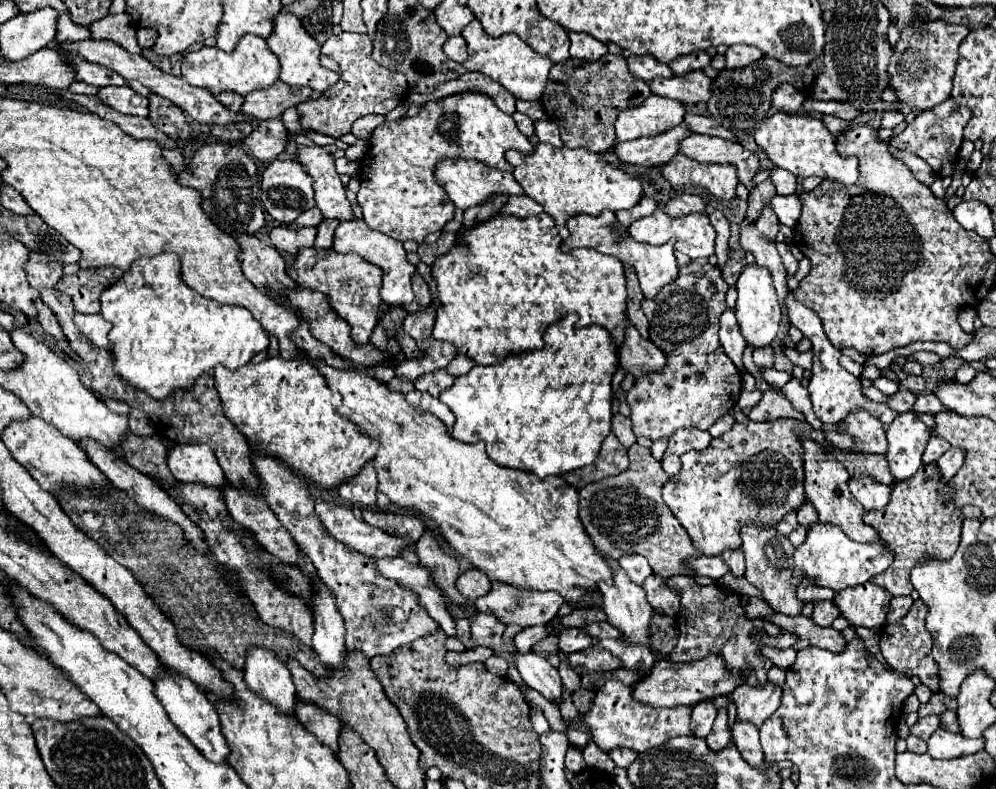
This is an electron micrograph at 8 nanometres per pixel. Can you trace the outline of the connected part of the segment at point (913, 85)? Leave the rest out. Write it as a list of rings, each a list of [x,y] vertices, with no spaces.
[[[930,21],[926,29],[904,29],[888,65],[890,85],[896,89],[904,105],[926,111],[950,97],[958,45],[968,33],[968,27],[946,25],[944,21]]]

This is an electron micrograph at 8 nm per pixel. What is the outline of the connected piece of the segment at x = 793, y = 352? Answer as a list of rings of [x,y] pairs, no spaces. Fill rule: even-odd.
[[[784,347],[784,352],[788,359],[797,366],[802,367],[805,370],[810,370],[812,368],[813,363],[813,353],[812,350],[806,353],[800,353],[796,349],[790,349],[788,347]]]

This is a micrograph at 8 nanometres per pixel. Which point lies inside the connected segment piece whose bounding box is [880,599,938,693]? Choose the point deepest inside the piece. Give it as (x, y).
(906, 645)

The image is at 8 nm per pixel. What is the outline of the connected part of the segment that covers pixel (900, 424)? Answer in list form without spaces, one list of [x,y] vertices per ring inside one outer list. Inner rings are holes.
[[[900,413],[886,431],[888,451],[886,461],[894,483],[912,477],[922,465],[922,453],[930,439],[928,427],[918,419],[916,413]]]

